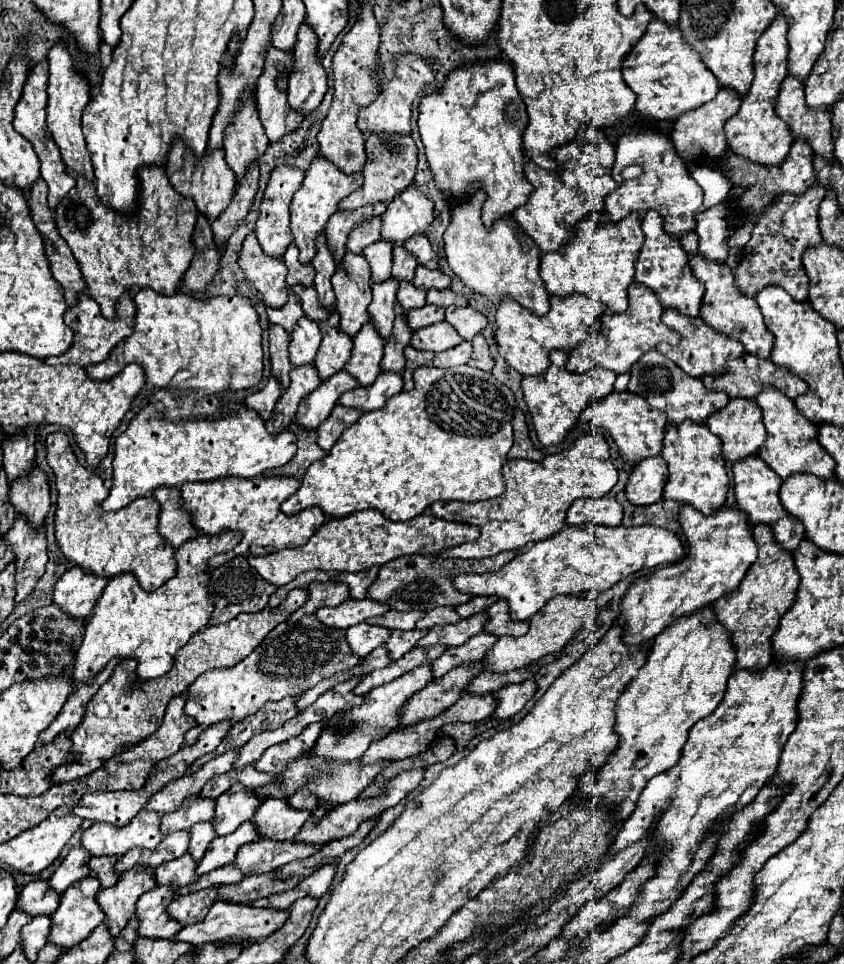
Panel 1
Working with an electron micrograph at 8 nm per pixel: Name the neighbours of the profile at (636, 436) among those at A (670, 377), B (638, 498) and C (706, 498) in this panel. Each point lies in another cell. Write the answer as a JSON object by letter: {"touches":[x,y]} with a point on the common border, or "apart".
{"A":{"touches":[649,404]},"B":{"touches":[646,459]},"C":{"touches":[663,439]}}

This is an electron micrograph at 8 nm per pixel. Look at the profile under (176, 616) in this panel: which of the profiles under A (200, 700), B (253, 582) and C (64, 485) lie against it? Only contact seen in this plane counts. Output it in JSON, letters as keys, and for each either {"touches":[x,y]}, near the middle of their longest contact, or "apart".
{"A":"apart","B":{"touches":[209,596]},"C":{"touches":[137,578]}}

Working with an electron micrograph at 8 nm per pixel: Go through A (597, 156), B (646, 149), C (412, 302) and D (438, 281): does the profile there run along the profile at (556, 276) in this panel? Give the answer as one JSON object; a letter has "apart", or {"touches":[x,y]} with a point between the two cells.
{"A":{"touches":[574,234]},"B":{"touches":[622,219]},"C":"apart","D":"apart"}

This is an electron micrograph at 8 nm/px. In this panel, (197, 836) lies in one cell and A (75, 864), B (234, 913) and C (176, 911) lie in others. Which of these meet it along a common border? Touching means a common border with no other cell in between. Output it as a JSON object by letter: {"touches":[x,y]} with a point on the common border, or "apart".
{"A":"apart","B":"apart","C":"apart"}

